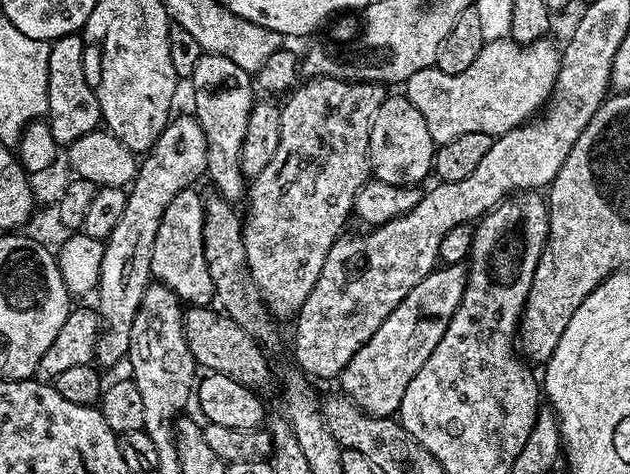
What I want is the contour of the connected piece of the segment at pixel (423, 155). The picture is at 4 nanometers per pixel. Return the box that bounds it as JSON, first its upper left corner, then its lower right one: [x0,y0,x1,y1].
[369,95,435,187]

